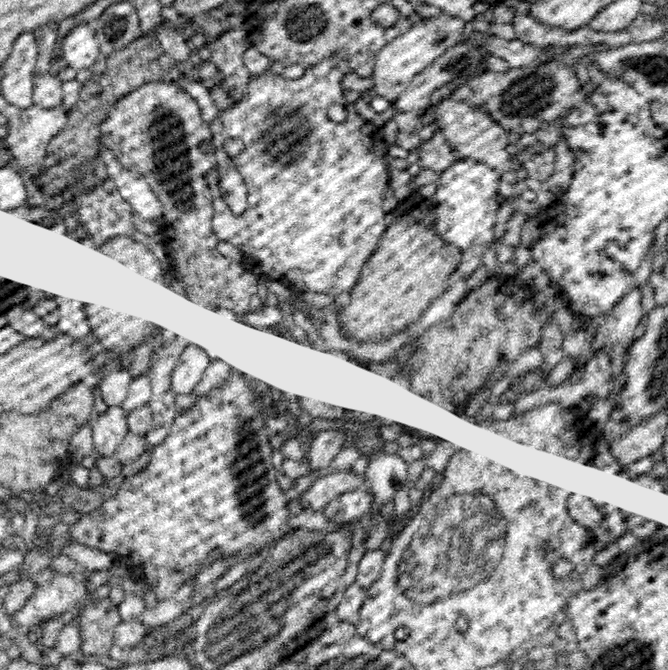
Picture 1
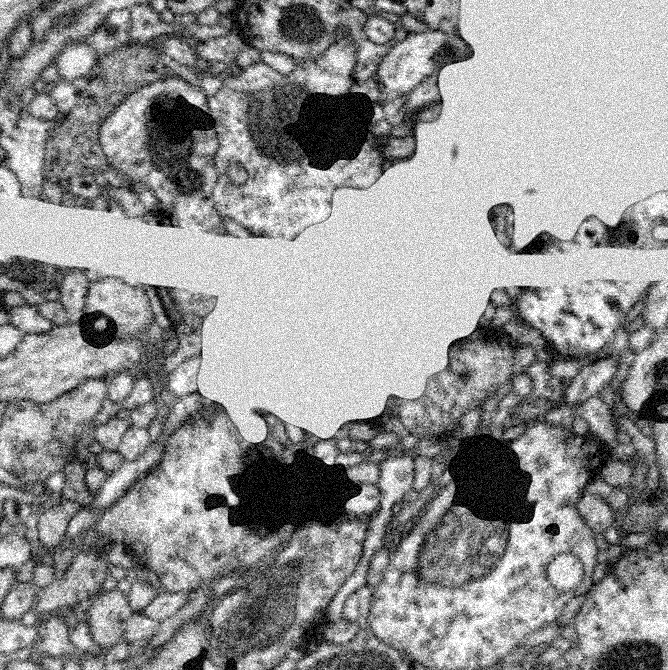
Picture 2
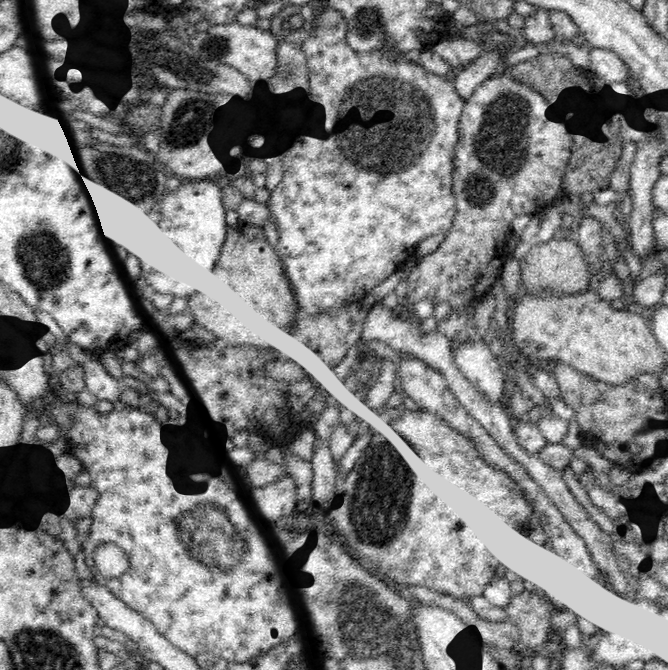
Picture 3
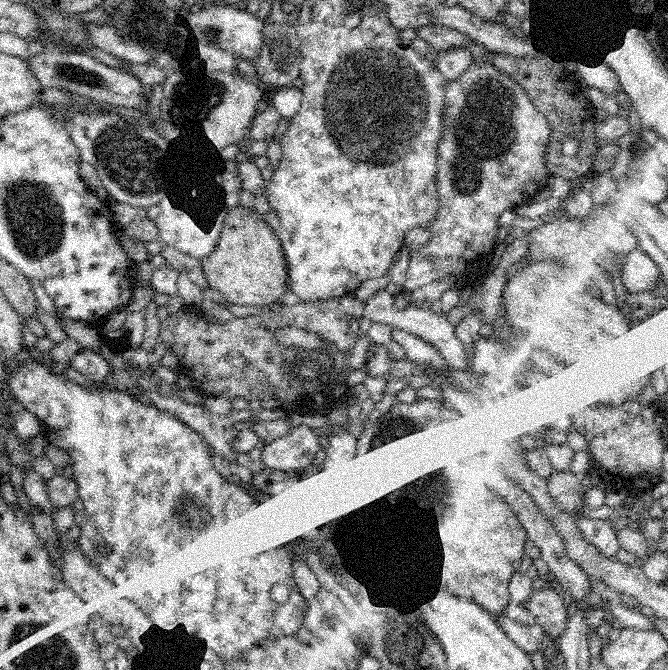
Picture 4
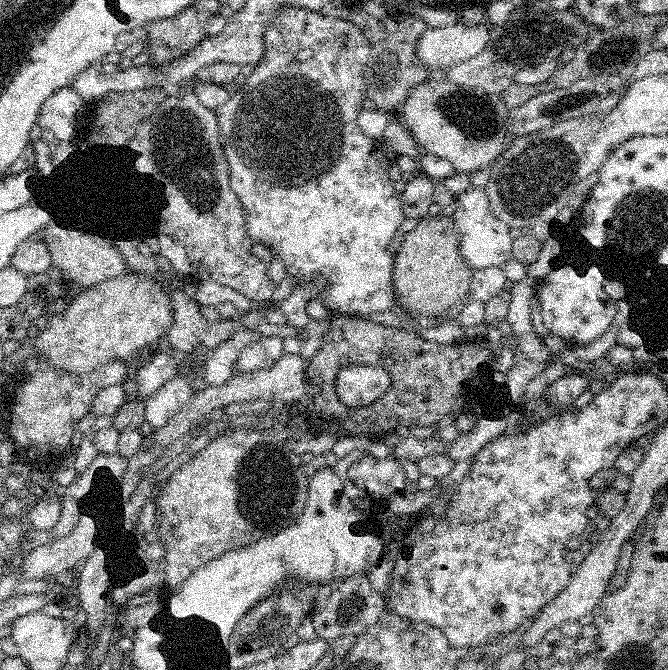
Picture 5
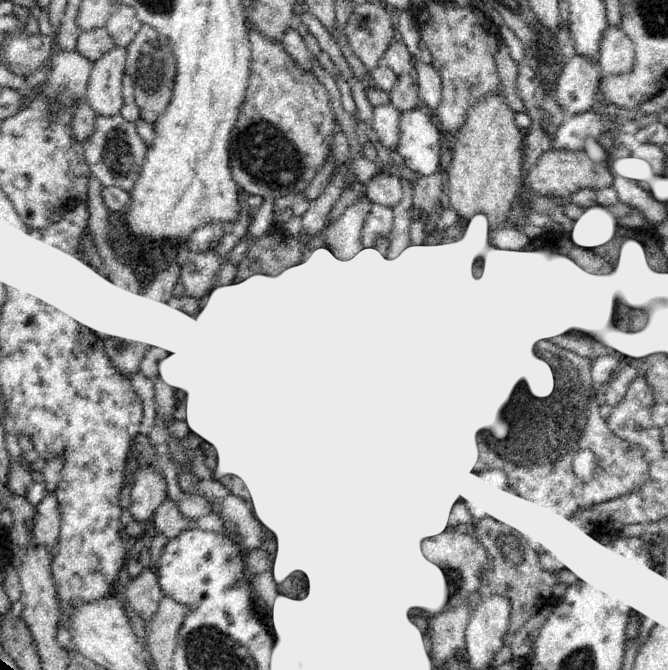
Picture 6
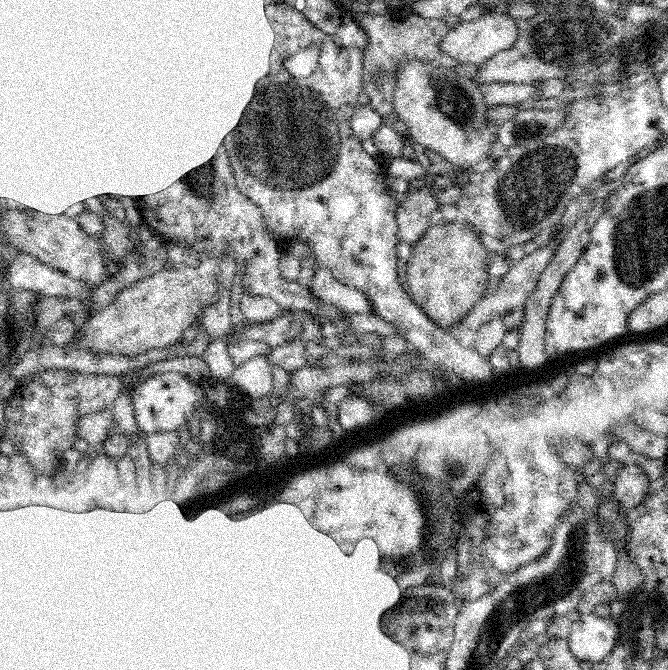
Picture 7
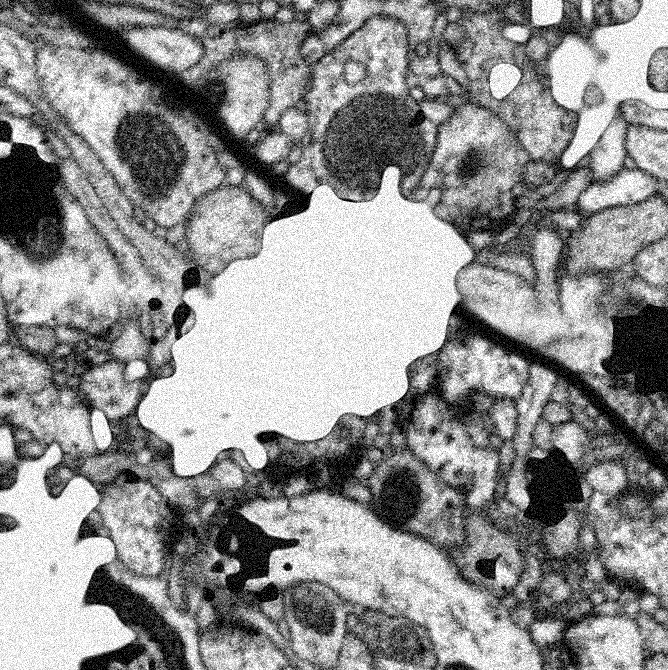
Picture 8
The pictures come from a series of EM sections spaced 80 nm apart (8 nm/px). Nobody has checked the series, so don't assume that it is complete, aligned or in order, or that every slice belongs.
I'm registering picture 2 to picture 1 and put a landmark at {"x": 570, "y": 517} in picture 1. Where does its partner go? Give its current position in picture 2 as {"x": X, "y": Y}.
{"x": 574, "y": 516}

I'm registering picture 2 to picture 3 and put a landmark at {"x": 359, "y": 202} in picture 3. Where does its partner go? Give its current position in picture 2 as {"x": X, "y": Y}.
{"x": 311, "y": 192}

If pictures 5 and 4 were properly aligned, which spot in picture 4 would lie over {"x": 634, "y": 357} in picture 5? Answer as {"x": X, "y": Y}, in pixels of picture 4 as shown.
{"x": 30, "y": 335}

